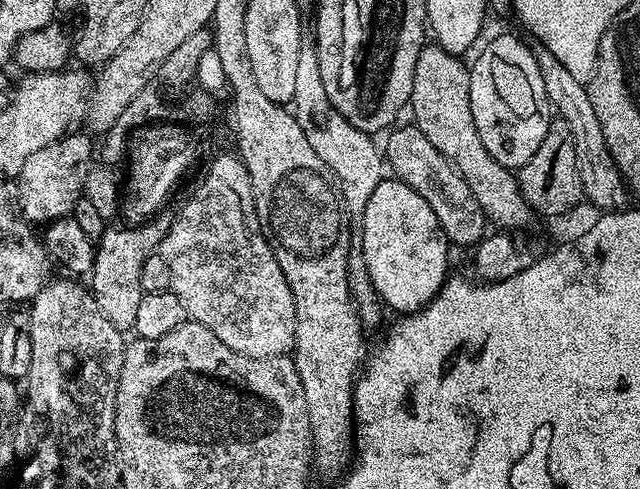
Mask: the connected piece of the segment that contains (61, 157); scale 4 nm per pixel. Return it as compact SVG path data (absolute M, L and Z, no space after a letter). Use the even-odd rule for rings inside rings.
M82 133L63 135L61 139L52 141L52 145L44 145L44 149L36 149L36 153L32 153L32 157L28 157L28 161L24 161L24 165L16 177L16 186L18 188L18 208L22 210L22 216L26 218L27 223L45 225L51 223L53 219L67 218L73 212L78 199L83 198L86 174L89 173L92 166L90 158L93 155L95 158L96 149L94 153L89 134L86 134L87 136L78 134Z

